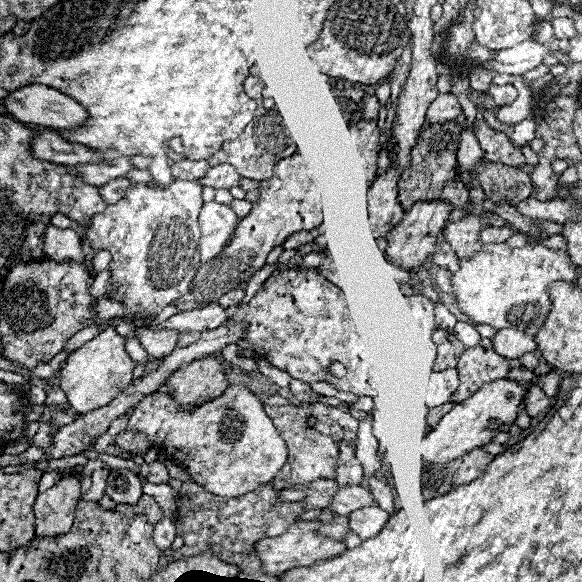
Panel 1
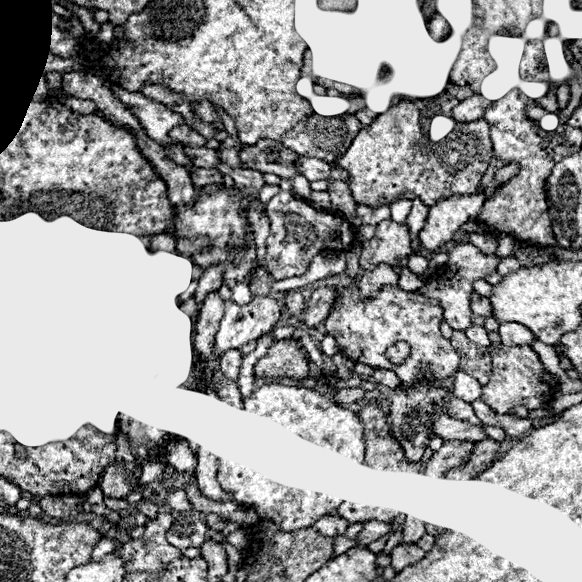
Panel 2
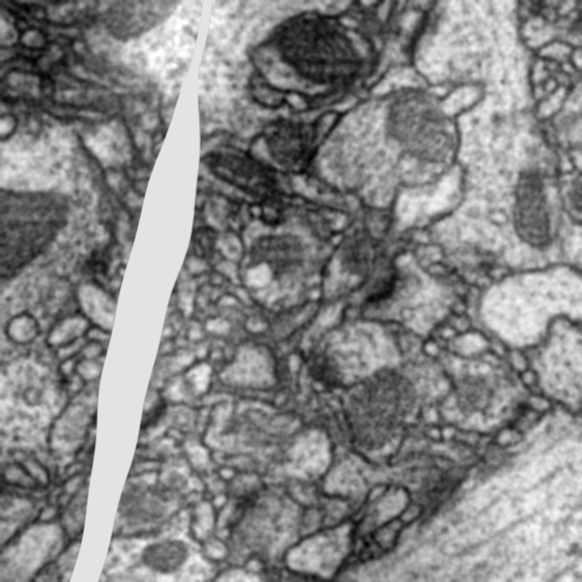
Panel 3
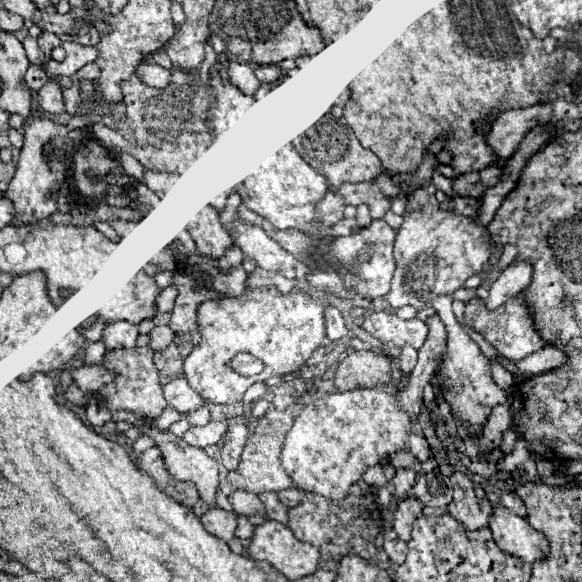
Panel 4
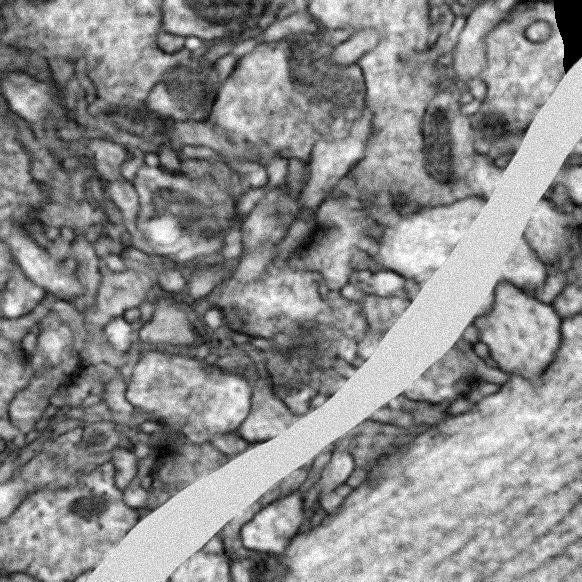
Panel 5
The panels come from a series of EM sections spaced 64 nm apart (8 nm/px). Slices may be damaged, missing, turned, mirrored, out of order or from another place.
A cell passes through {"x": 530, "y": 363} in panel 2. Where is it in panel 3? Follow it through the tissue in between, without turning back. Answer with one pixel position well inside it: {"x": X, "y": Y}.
{"x": 487, "y": 396}

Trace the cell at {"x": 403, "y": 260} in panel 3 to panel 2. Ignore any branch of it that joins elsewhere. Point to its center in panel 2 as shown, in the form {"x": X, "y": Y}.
{"x": 452, "y": 288}

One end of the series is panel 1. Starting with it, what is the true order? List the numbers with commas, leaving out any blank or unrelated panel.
1, 4, 2, 5, 3

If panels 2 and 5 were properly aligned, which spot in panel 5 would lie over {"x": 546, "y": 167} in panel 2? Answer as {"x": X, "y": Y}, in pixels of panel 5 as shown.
{"x": 420, "y": 106}

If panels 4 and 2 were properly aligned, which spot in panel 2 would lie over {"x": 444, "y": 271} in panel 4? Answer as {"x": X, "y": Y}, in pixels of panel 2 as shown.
{"x": 213, "y": 245}

